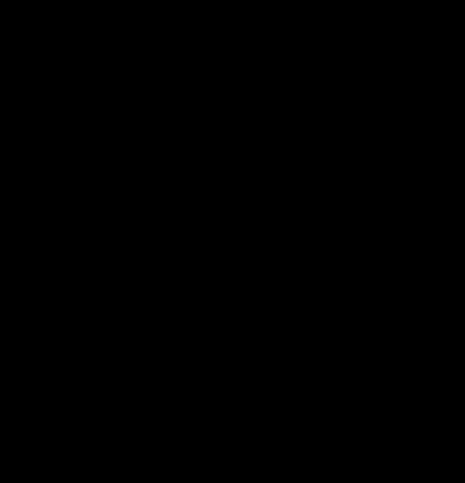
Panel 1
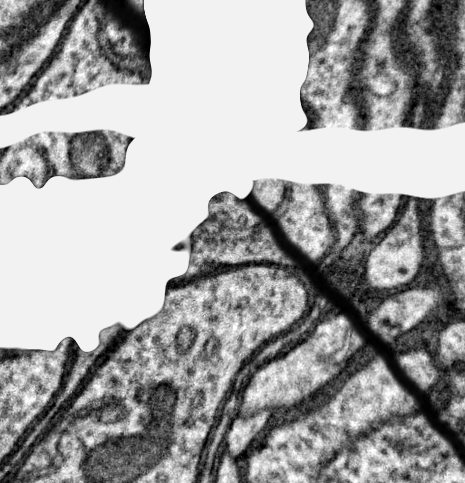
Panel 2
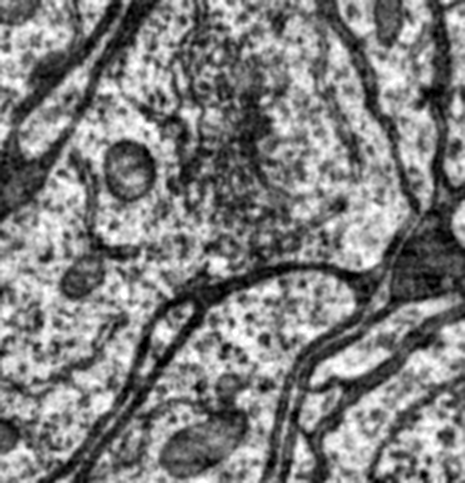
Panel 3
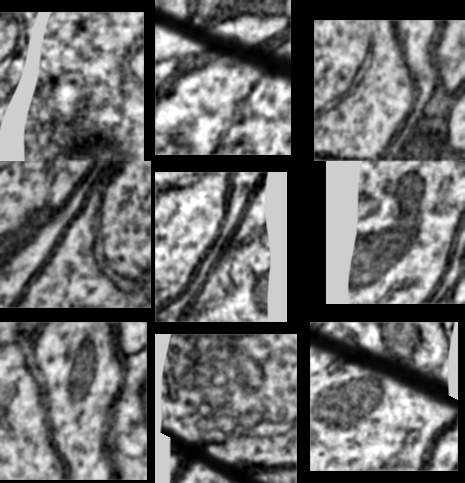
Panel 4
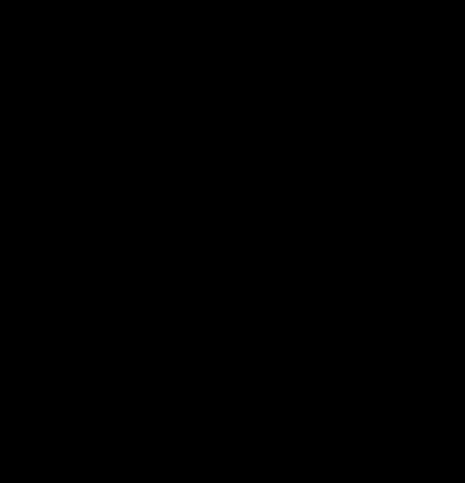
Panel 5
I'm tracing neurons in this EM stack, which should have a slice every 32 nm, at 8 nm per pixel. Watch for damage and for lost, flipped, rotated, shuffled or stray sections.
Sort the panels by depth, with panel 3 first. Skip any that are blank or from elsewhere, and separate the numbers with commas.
3, 2, 4

